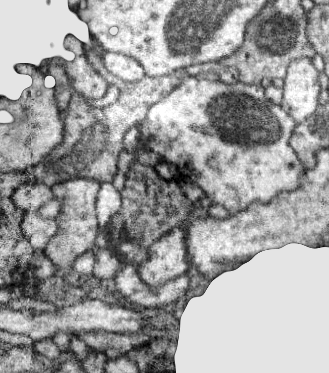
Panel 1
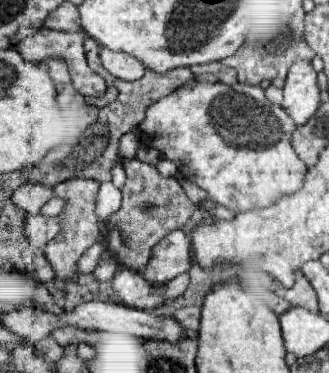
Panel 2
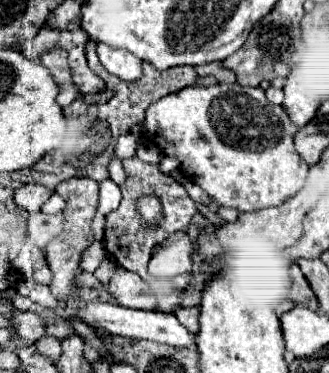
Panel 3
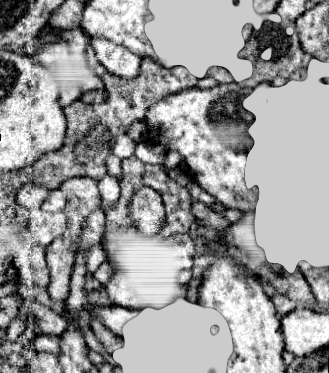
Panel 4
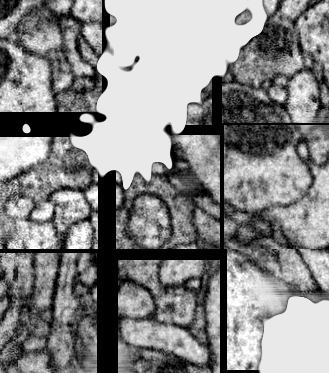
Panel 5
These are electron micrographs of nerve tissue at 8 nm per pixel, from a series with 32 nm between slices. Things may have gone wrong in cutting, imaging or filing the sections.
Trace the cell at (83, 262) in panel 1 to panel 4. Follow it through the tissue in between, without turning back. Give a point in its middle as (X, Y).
(96, 255)

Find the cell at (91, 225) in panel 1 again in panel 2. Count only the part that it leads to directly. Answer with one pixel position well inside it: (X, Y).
(79, 223)

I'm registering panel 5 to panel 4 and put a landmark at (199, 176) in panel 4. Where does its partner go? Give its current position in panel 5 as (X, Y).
(205, 187)

